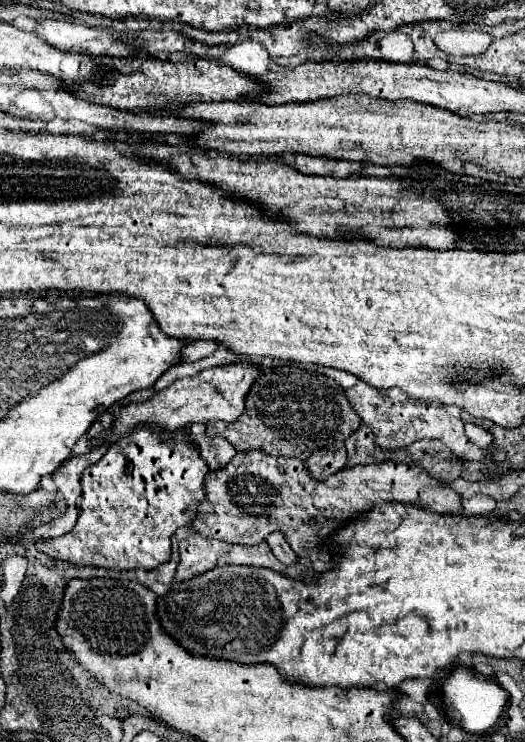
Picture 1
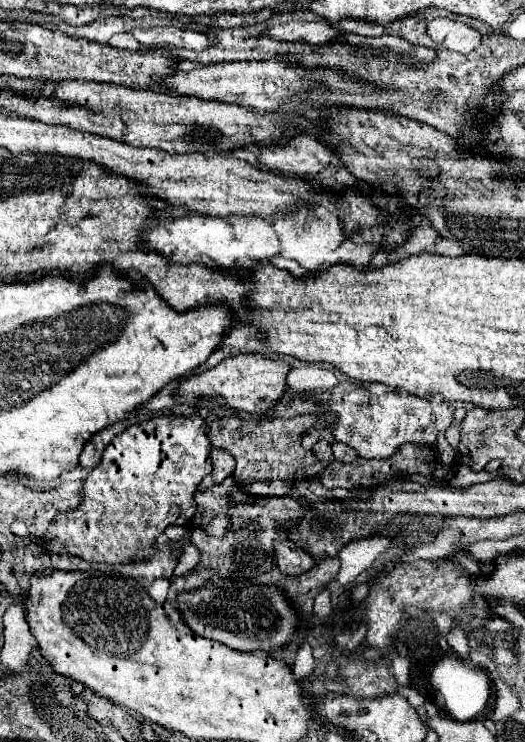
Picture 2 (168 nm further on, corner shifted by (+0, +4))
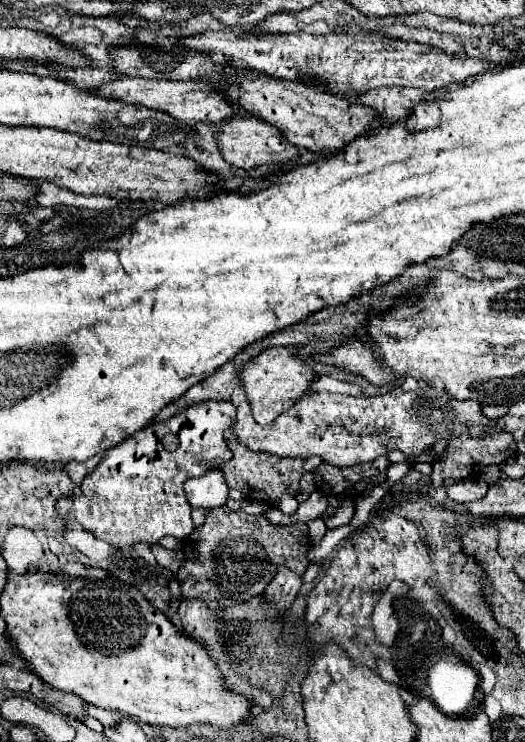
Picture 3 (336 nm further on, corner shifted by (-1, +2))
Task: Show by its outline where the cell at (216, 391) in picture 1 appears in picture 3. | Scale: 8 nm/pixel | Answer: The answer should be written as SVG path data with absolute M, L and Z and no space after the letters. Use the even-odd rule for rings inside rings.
M271 347L249 361L241 371L241 383L251 403L253 417L259 425L269 425L275 417L279 417L279 413L291 409L291 405L307 395L315 379L317 373L305 365L305 361L297 359L297 347Z

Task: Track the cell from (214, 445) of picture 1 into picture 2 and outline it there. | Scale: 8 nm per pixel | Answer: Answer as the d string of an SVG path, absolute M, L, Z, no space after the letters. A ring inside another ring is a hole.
M212 447L210 449L210 459L212 459L210 479L214 483L222 483L234 471L234 457L226 455L226 451L218 451L216 447Z

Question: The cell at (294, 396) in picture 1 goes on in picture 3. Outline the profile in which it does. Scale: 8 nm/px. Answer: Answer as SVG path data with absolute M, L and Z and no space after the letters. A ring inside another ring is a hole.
M231 439L229 441L229 449L233 453L233 459L229 463L225 463L221 467L223 475L225 475L225 483L229 489L237 489L241 491L245 497L251 497L255 501L263 501L271 507L279 505L280 497L285 493L289 495L297 495L299 493L299 481L303 477L303 473L317 469L323 459L321 457L295 457L295 459L283 459L283 457L275 457L275 455L267 455L267 453L253 453L249 449L245 449L245 445L241 445L239 441Z

